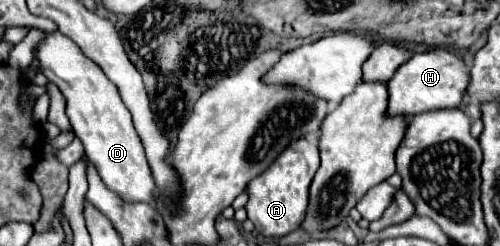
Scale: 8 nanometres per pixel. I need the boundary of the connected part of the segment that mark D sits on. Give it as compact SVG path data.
M60 31L46 33L44 39L34 47L38 69L42 75L54 83L66 97L66 115L72 123L76 137L82 141L86 155L96 165L102 181L108 189L116 191L126 201L154 201L156 185L142 149L142 139L138 137L130 111L120 99L116 85L104 77L102 69L94 65L72 41Z

